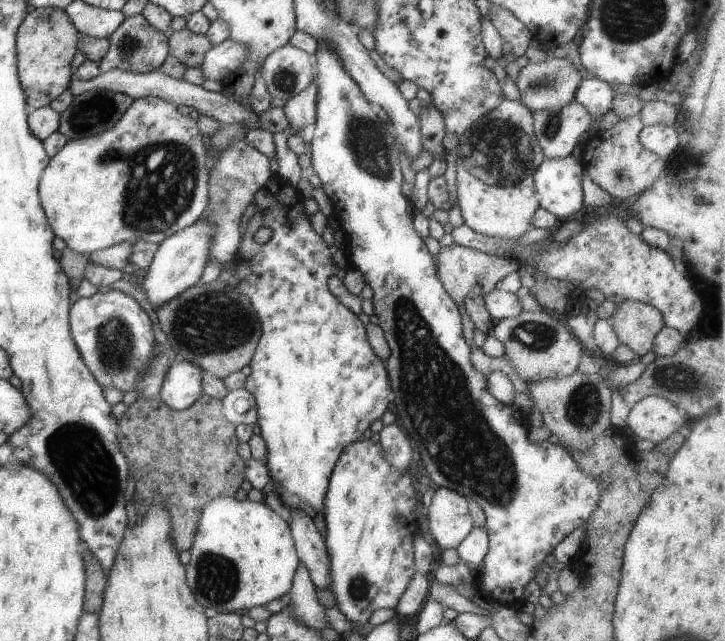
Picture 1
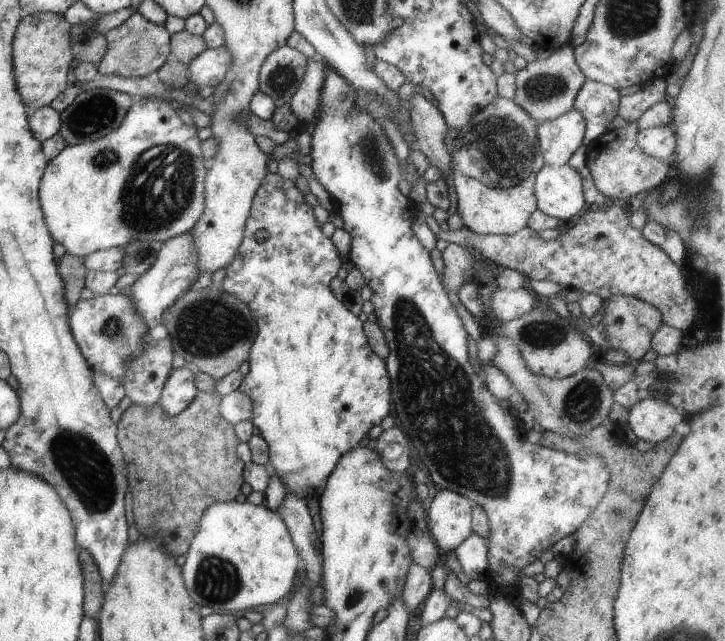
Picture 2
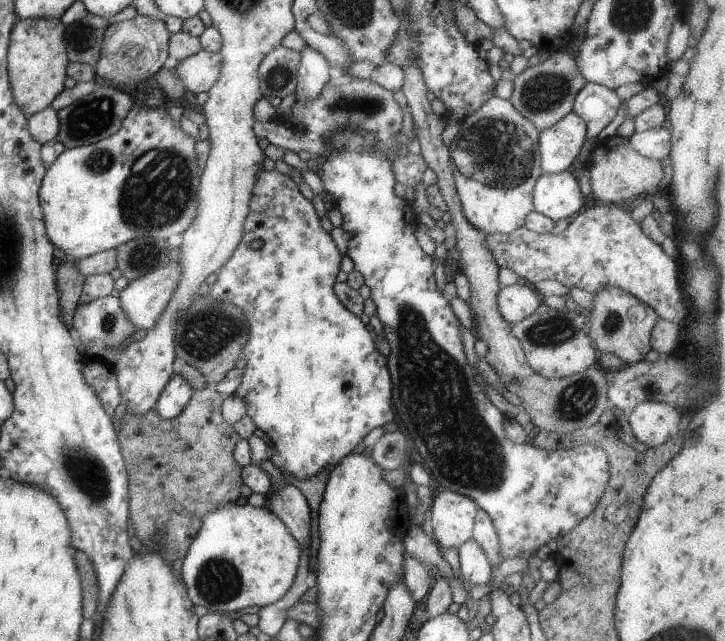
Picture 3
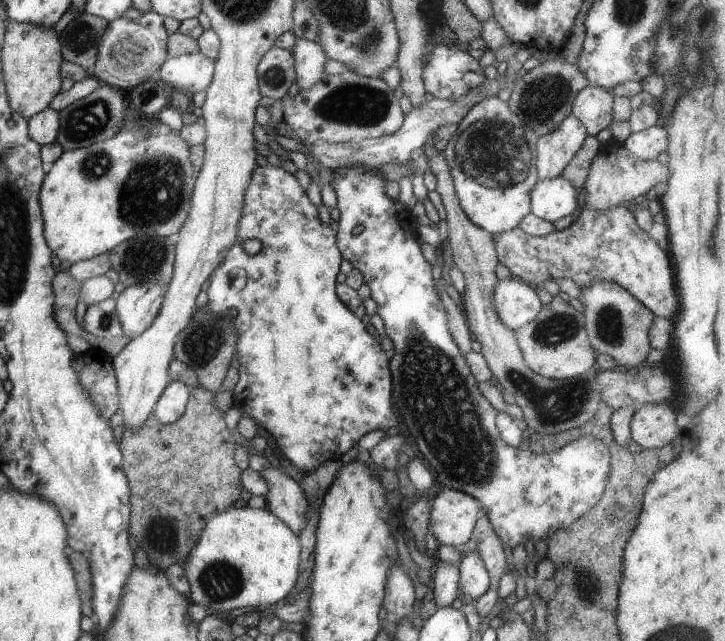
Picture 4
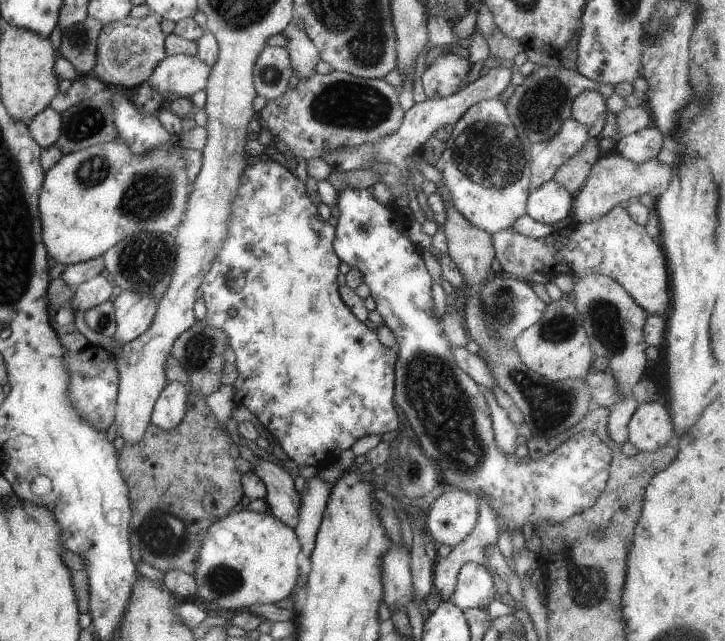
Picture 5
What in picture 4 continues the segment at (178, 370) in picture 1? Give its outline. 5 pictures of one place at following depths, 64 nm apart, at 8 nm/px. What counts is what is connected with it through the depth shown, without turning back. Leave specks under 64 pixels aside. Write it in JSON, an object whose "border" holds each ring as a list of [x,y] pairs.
{"border":[[[179,380],[169,381],[157,398],[150,416],[155,416],[161,424],[173,424],[185,410],[190,389]]]}

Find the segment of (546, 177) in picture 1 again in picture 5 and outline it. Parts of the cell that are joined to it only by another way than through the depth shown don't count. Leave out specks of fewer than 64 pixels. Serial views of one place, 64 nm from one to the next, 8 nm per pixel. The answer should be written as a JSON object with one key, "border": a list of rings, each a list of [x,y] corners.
{"border":[[[548,180],[530,191],[526,200],[525,214],[535,222],[552,226],[571,214],[574,201],[573,194],[569,194],[557,182]]]}

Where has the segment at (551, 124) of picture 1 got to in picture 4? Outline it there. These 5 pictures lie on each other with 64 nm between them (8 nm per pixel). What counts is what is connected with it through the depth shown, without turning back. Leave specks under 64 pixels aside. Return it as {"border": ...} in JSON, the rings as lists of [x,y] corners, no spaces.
{"border":[[[569,114],[553,132],[536,138],[533,166],[537,170],[537,181],[560,175],[587,135],[583,124]]]}

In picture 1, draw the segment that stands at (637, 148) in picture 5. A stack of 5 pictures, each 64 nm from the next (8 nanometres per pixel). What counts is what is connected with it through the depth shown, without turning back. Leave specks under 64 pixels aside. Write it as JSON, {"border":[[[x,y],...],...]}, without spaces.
{"border":[[[664,124],[644,126],[639,131],[638,140],[645,150],[653,152],[664,160],[682,145],[680,130]]]}

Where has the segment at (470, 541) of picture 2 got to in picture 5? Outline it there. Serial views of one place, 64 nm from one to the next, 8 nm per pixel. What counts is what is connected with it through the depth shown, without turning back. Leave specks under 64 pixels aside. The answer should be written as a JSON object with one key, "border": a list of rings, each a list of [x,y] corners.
{"border":[[[477,562],[463,563],[458,570],[455,590],[449,601],[460,610],[485,609],[495,597],[495,586],[487,569]]]}

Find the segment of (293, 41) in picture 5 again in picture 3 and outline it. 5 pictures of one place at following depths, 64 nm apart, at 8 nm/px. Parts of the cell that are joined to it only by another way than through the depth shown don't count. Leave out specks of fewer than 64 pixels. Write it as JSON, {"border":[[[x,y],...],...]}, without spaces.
{"border":[[[303,46],[298,52],[297,86],[295,87],[295,102],[311,102],[329,80],[331,68],[320,52],[311,46]]]}

